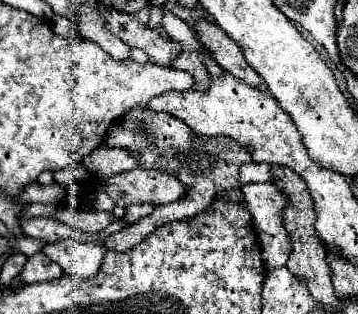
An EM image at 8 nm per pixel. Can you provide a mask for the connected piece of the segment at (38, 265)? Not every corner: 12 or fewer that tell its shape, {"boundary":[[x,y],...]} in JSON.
{"boundary":[[34,253],[20,271],[24,283],[52,281],[64,275],[58,263]]}

